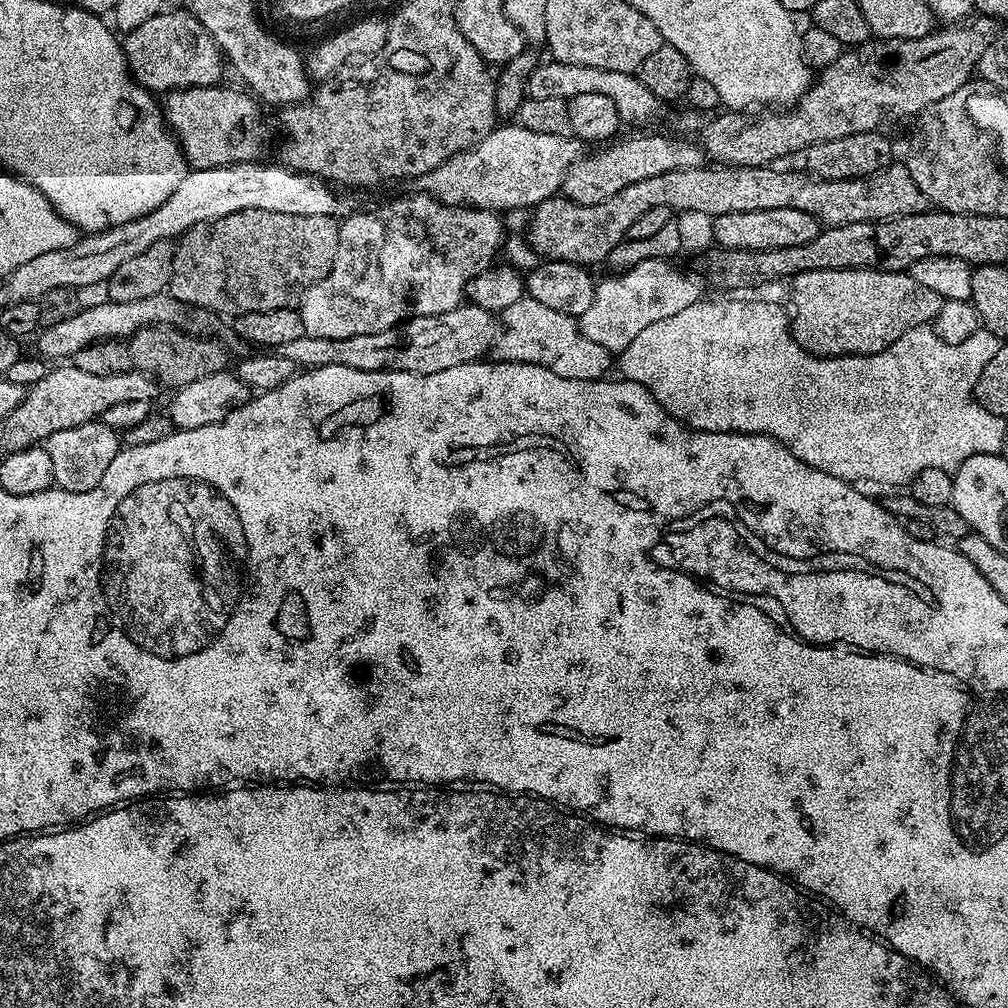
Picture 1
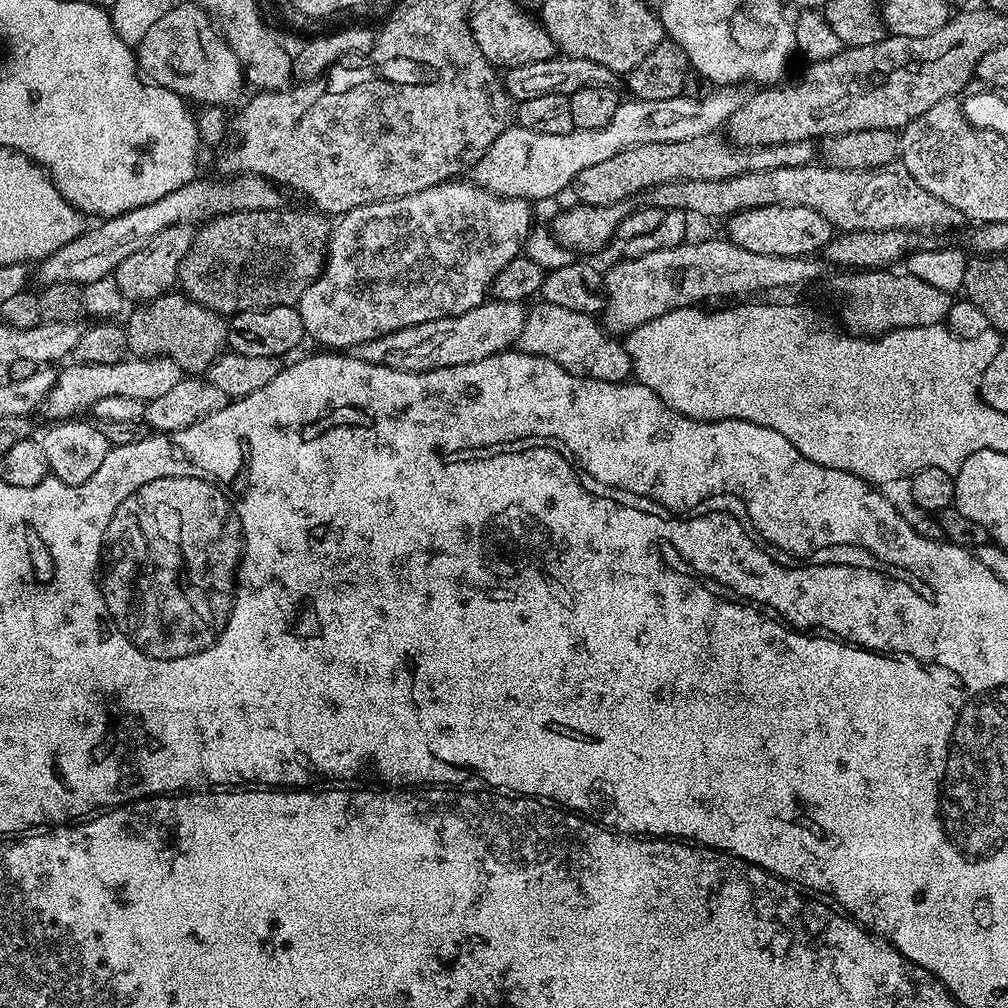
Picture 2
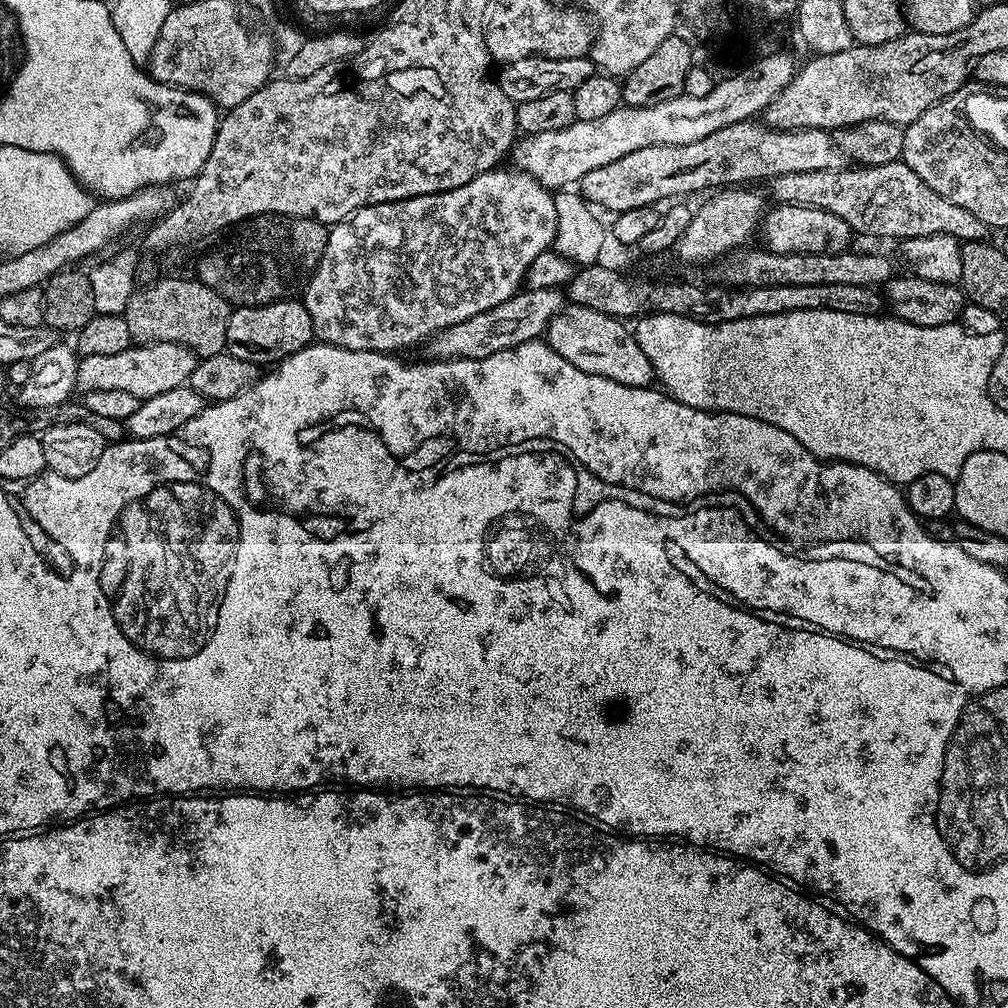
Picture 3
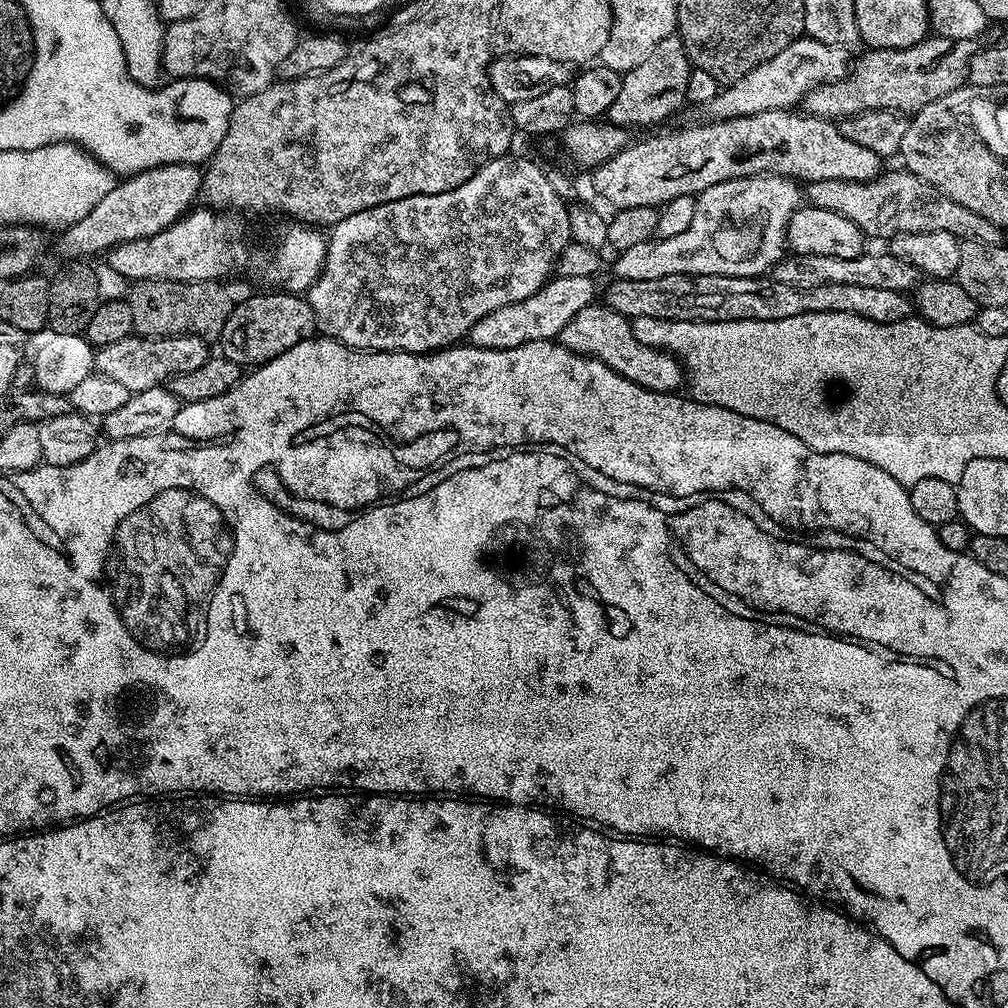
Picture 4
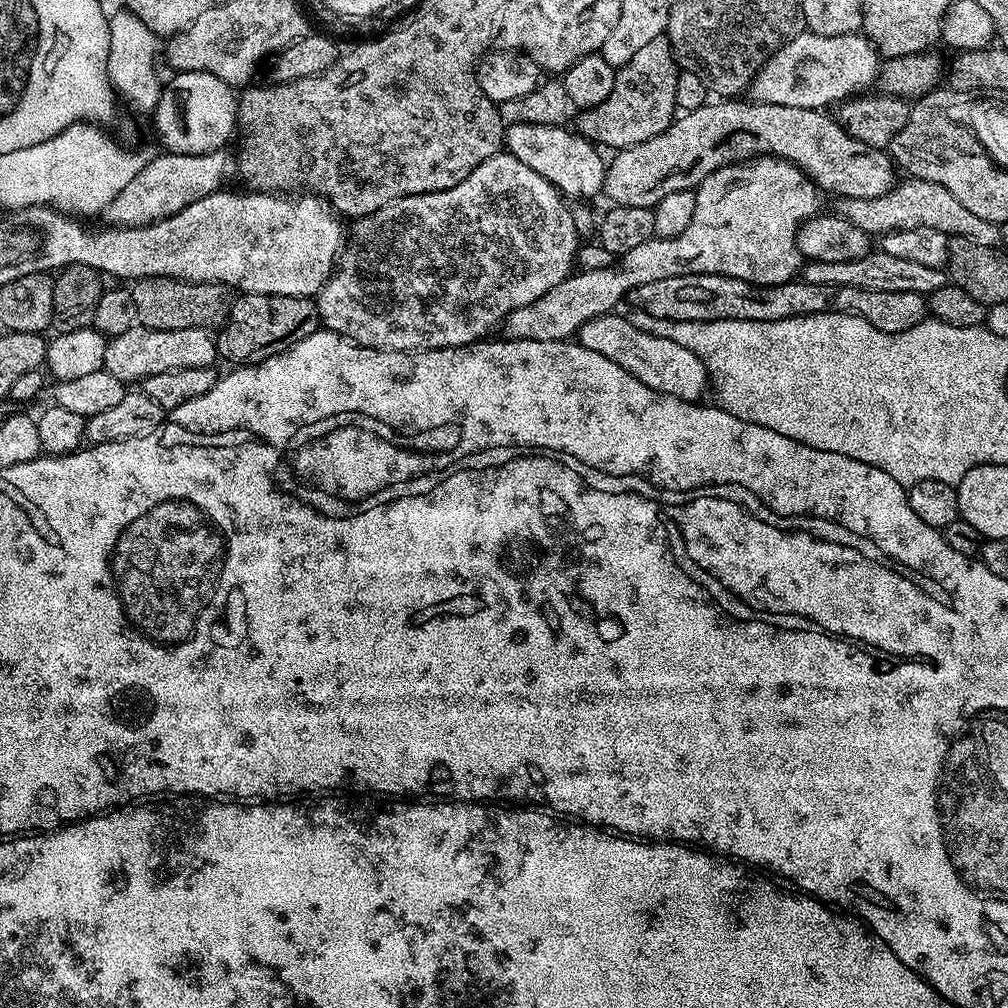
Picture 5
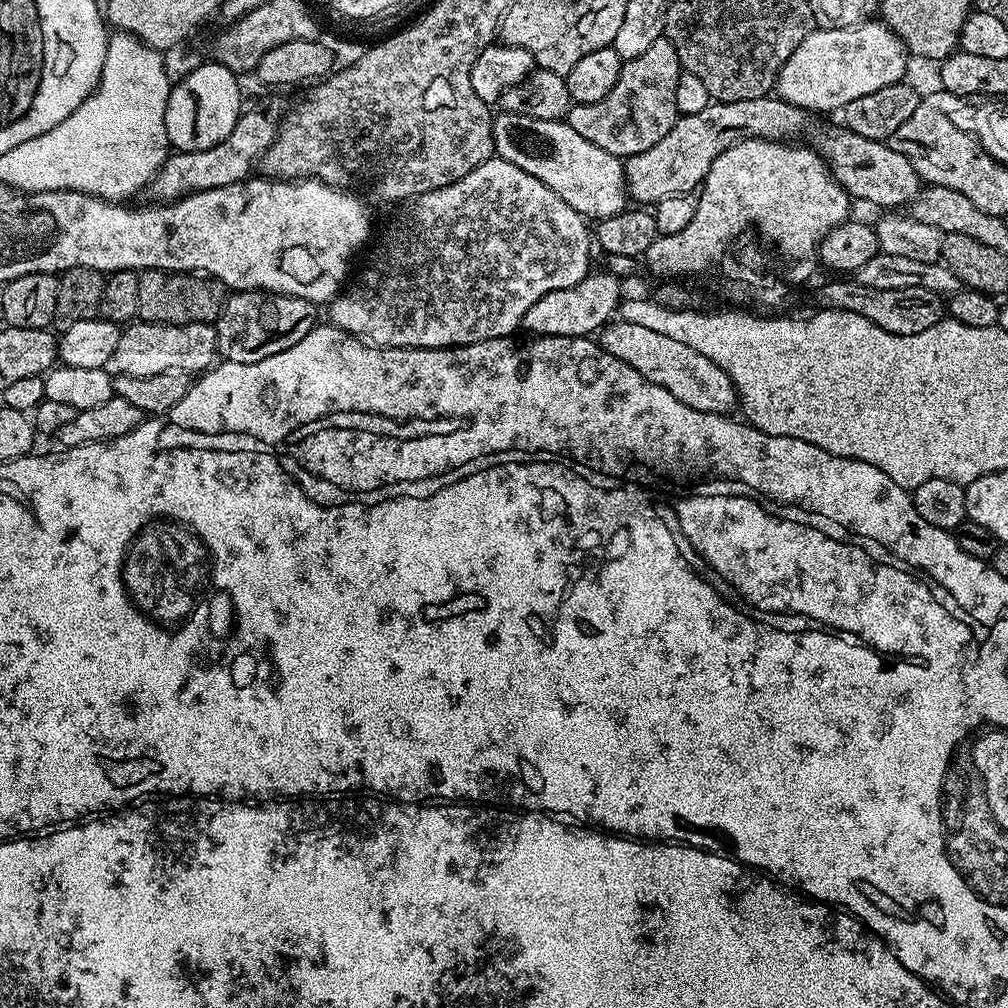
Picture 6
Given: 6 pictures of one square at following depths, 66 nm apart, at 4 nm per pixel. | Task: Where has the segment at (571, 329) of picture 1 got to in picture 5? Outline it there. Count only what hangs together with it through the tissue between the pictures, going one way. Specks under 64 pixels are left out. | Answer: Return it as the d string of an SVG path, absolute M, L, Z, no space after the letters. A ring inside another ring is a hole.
M616 315L590 318L590 322L580 327L578 343L586 346L586 350L595 350L610 358L610 362L618 362L626 374L634 374L634 378L650 386L650 390L658 390L679 400L700 402L705 399L704 391L710 388L708 371L694 350L686 350L686 346L678 346L678 342L670 342L670 338L658 338L646 330L638 330L627 315Z

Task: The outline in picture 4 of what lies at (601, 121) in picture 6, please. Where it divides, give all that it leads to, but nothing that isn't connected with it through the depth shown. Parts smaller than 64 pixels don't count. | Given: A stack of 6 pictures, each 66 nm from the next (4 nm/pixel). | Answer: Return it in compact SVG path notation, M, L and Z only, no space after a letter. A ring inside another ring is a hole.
M679 35L662 38L662 42L658 42L658 46L650 50L650 54L646 54L643 62L638 62L634 70L623 73L622 90L618 90L618 99L610 106L607 123L626 129L631 129L632 124L644 128L647 124L662 123L667 116L672 116L680 107L685 107L686 82L690 82L692 69Z

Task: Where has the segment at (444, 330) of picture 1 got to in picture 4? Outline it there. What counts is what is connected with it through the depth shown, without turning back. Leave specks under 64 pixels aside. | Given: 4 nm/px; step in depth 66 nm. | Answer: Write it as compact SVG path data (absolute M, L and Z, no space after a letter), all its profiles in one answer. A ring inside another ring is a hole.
M557 275L549 279L530 298L522 302L510 302L510 306L502 306L502 310L494 310L494 314L486 314L486 318L478 318L474 326L470 326L466 340L471 347L486 350L510 350L514 346L522 346L526 342L539 340L556 340L562 326L578 314L578 310L586 310L586 306L594 303L598 296L596 280L593 277L570 278Z

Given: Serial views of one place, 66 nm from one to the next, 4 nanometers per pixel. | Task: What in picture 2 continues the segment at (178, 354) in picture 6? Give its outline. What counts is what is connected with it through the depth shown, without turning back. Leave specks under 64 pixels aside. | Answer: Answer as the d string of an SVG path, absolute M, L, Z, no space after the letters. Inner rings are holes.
M165 356L129 358L106 366L75 362L65 363L64 366L64 369L62 367L59 369L56 385L50 390L42 405L42 412L45 412L52 422L63 422L79 417L92 409L94 402L99 402L102 398L119 395L138 398L145 402L159 398L160 395L167 394L173 386L178 386L178 382L186 376L178 366L178 362Z

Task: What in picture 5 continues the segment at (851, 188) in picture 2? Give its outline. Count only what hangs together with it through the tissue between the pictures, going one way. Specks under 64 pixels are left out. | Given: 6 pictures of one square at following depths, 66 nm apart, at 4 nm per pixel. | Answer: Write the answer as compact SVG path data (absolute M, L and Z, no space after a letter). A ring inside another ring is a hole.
M904 178L892 185L892 189L878 198L847 197L839 201L839 215L845 216L858 230L867 232L869 237L879 238L886 232L894 230L938 230L949 238L965 236L982 246L1000 248L1000 225L986 222L986 218L978 218L946 190L946 186L938 186L934 182L926 182L915 178Z

